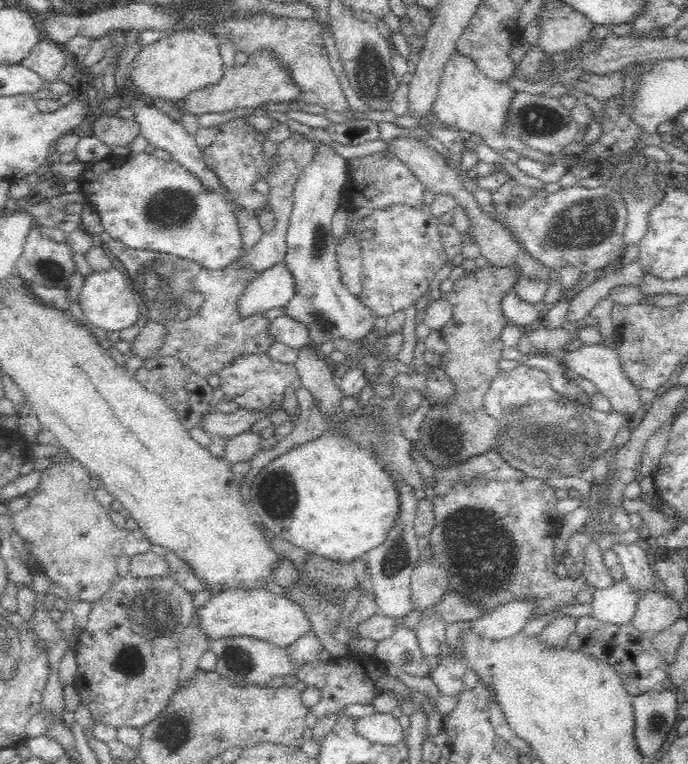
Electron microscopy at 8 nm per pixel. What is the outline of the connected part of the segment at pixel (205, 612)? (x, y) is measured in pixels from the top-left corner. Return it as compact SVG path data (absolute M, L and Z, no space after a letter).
M268 590L212 594L212 598L204 606L194 610L190 624L210 644L216 640L228 640L228 638L254 638L254 640L266 640L280 648L286 648L288 644L292 644L294 638L298 638L300 634L308 630L308 626L312 626L306 612L296 602Z

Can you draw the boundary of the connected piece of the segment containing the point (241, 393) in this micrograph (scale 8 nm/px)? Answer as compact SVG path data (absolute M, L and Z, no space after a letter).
M258 354L258 356L248 356L244 360L238 360L228 370L224 370L220 378L222 378L222 388L226 396L234 400L240 408L264 410L266 406L272 406L274 402L282 402L284 390L288 386L296 386L300 374L296 364L282 364L278 360L268 358L266 354Z

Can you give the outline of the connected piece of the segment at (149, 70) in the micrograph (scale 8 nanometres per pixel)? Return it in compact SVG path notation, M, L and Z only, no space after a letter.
M186 28L182 32L170 32L166 38L144 46L136 58L128 64L128 82L132 82L132 86L158 100L172 100L172 102L180 102L184 96L188 96L190 92L208 88L212 84L216 84L220 78L224 76L224 66L222 66L222 58L220 58L220 46L216 42L216 38L206 32L204 28Z

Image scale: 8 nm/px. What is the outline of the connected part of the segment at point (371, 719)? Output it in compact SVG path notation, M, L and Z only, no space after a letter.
M372 714L366 718L354 718L352 728L358 736L368 742L380 742L392 746L394 742L404 740L404 728L398 724L398 718L392 714Z

